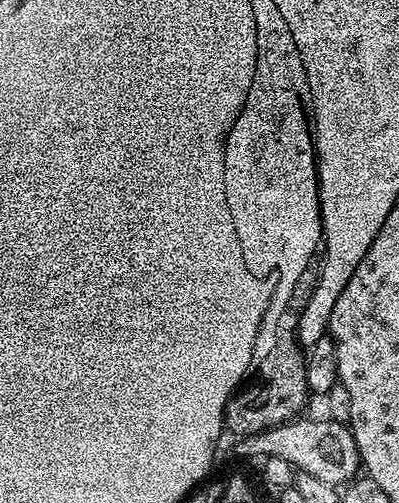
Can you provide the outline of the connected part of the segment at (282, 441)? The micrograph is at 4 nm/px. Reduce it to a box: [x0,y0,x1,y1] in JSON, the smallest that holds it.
[236,418,360,486]

